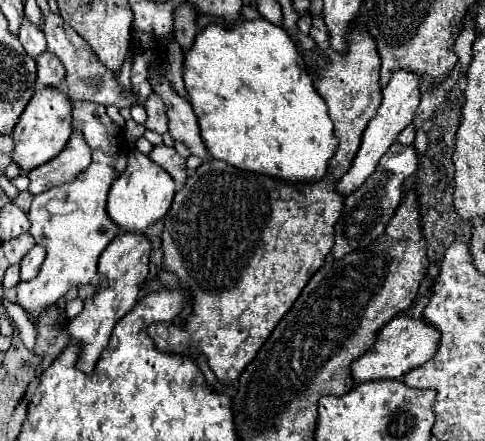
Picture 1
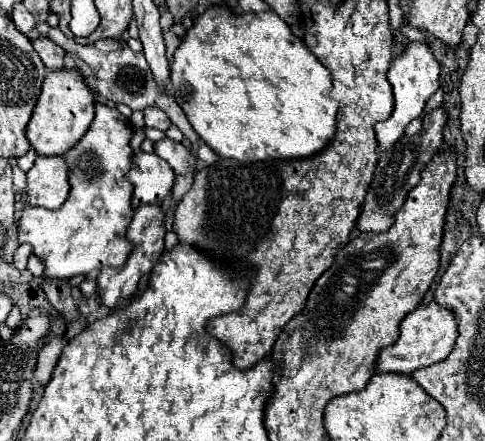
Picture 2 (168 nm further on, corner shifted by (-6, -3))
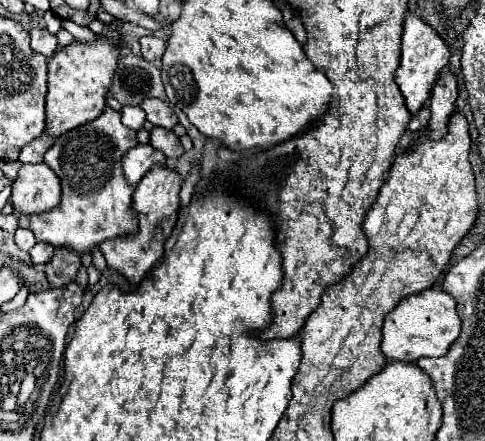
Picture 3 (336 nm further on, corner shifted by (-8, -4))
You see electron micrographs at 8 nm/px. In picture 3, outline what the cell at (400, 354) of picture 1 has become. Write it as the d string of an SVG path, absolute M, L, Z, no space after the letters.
M430 288L420 294L404 298L386 318L382 328L382 350L388 360L418 362L420 358L438 358L448 352L454 340L460 336L460 316L456 302L442 288Z

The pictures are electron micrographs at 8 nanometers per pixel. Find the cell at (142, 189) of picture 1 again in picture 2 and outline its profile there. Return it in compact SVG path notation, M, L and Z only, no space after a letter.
M140 151L132 155L126 179L134 187L132 205L138 207L142 203L162 203L174 185L174 171L162 157Z

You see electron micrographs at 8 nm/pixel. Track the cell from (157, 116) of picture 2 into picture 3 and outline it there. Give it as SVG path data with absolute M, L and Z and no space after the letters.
M146 98L140 104L140 108L146 112L146 120L152 122L154 126L160 126L164 130L172 130L178 124L174 110L166 102L162 102L158 98Z

